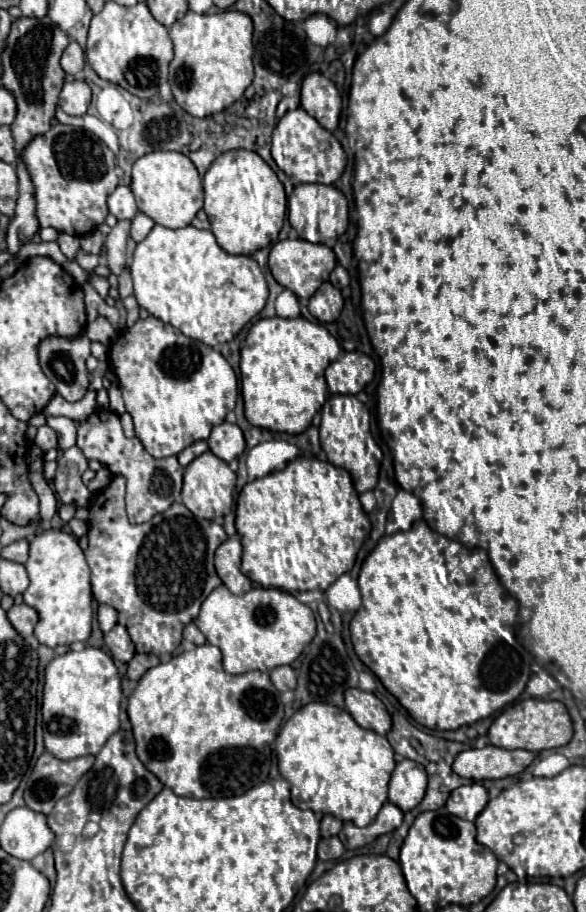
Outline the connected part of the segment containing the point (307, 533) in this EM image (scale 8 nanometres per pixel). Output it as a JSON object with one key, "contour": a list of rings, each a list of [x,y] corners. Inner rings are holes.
{"contour":[[[295,458],[283,470],[257,478],[241,490],[237,498],[237,534],[243,544],[241,572],[259,586],[279,588],[285,592],[325,590],[343,572],[349,572],[355,564],[357,550],[365,542],[371,530],[371,522],[359,502],[359,494],[347,470],[335,468],[329,462]]]}

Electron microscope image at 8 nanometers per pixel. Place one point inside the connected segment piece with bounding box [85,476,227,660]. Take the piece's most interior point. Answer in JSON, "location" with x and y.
{"location":[156,575]}

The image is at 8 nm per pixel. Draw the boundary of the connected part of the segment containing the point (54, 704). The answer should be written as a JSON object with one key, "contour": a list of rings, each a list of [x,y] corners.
{"contour":[[[73,643],[67,654],[57,656],[45,670],[42,717],[47,724],[45,748],[59,760],[73,760],[97,754],[103,744],[119,730],[119,704],[123,692],[113,658],[103,650]]]}

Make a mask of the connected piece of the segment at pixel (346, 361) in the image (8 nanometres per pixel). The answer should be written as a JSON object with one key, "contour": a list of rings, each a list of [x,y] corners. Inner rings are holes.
{"contour":[[[345,352],[325,370],[331,394],[357,394],[375,374],[375,362],[363,352]]]}

